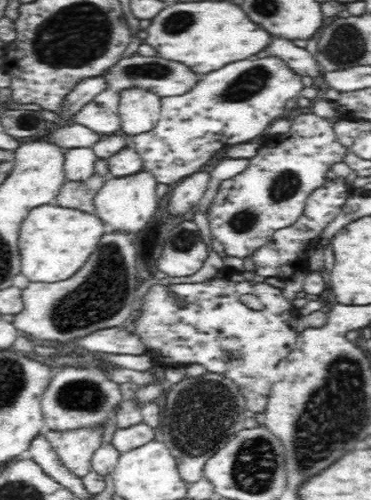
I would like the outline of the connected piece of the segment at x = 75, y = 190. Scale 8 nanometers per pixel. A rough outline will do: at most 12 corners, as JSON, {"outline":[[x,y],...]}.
{"outline":[[66,180],[50,204],[93,213],[92,198],[105,181]]}

